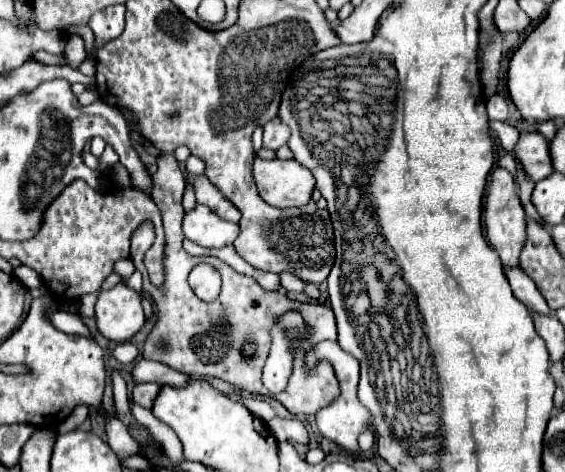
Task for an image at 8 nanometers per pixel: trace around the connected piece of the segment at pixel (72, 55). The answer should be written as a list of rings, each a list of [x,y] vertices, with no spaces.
[[[78,34],[69,36],[64,54],[68,66],[76,70],[82,61],[86,59],[84,39]]]

